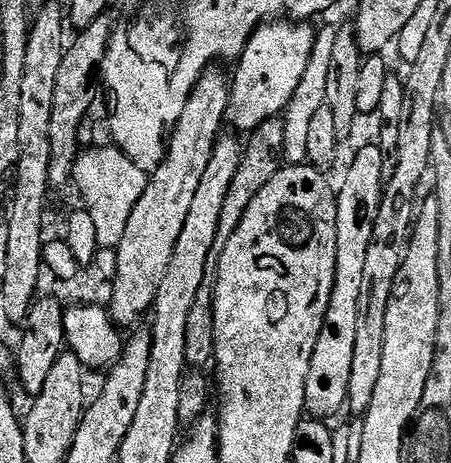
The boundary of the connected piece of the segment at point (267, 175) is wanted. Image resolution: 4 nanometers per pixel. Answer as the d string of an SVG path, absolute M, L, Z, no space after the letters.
M275 118L262 122L262 126L258 126L247 140L240 153L238 174L234 174L234 182L230 182L230 191L226 193L226 202L222 205L222 218L218 218L218 234L214 237L214 247L210 249L213 258L217 258L222 254L222 250L226 250L226 242L230 242L234 230L238 230L238 222L242 220L242 214L246 214L250 202L257 197L258 190L262 190L262 186L266 186L266 182L270 182L270 178L274 178L274 174L278 174L286 164L286 130L283 119Z

